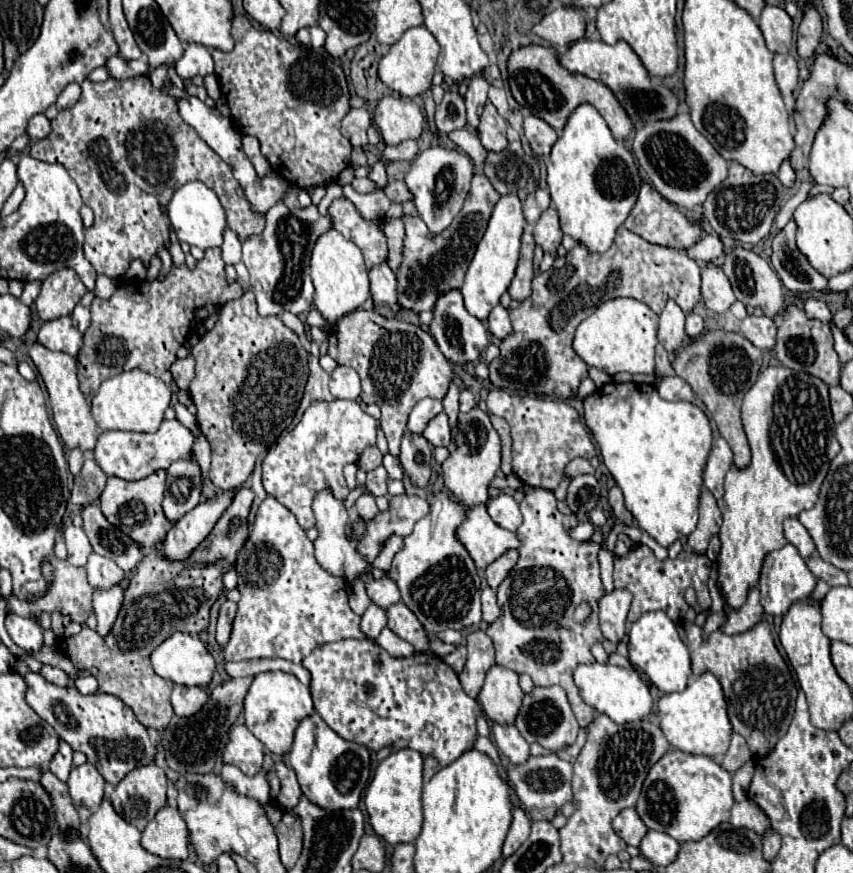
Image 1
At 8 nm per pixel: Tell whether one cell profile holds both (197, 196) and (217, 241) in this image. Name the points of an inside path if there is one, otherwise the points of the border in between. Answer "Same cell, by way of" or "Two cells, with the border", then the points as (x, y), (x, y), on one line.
Same cell, by way of (213, 230)

